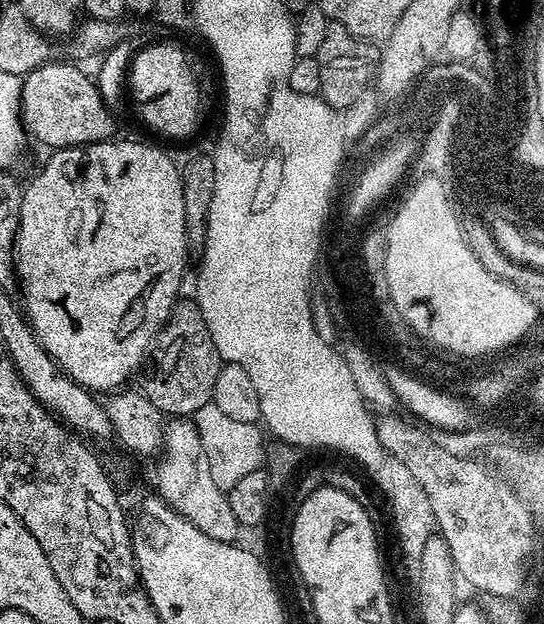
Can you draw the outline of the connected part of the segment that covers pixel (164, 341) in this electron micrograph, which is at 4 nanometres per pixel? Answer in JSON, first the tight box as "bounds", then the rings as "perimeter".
{"bounds":[145,307,221,419],"perimeter":[[[176,307],[171,310],[171,318],[157,338],[159,358],[147,377],[145,395],[155,409],[171,419],[190,418],[201,407],[205,407],[209,389],[217,385],[221,358],[213,343],[213,335],[209,335],[202,319],[203,312],[198,307]]]}

